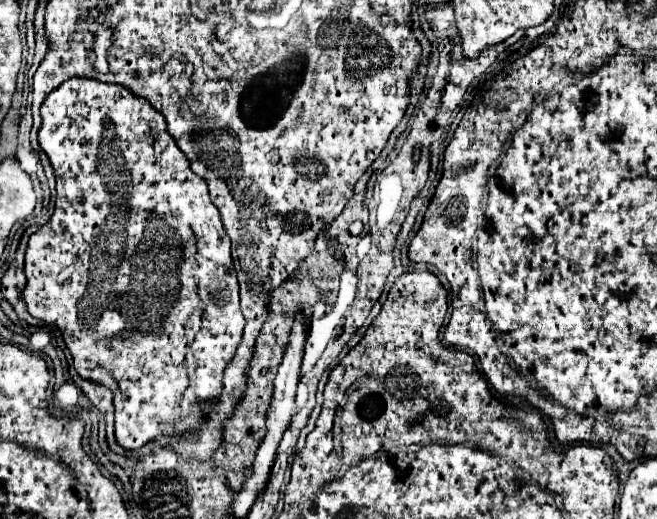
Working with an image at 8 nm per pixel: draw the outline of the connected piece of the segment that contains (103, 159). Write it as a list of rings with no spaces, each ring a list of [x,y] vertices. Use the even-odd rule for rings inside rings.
[[[70,79],[70,81],[62,83],[62,87],[58,87],[58,91],[52,91],[48,95],[48,99],[40,107],[40,117],[42,117],[42,125],[38,131],[38,143],[40,143],[42,151],[48,155],[50,165],[54,167],[58,195],[56,195],[54,215],[28,241],[26,277],[28,277],[28,283],[32,281],[34,287],[42,285],[42,295],[38,295],[38,303],[26,303],[26,305],[28,305],[28,311],[36,319],[42,319],[44,323],[52,323],[62,331],[64,341],[74,357],[74,367],[80,377],[112,389],[114,407],[116,407],[116,425],[114,425],[116,439],[124,449],[136,451],[138,447],[142,447],[144,443],[152,441],[160,435],[186,431],[188,427],[200,425],[200,421],[202,421],[200,401],[204,401],[204,403],[212,401],[218,395],[218,389],[222,389],[220,387],[222,371],[224,371],[226,363],[230,363],[230,359],[234,357],[234,351],[240,343],[242,329],[246,323],[242,309],[240,309],[239,282],[231,256],[231,240],[222,227],[218,209],[210,201],[206,181],[190,171],[186,157],[182,155],[182,151],[178,149],[178,145],[166,131],[164,115],[154,111],[154,107],[150,107],[150,103],[146,103],[146,99],[138,99],[138,97],[130,95],[130,91],[126,91],[126,87],[116,87],[116,85],[100,83],[94,79]],[[202,243],[204,243],[204,247],[210,249],[210,251],[206,251],[210,255],[206,255],[204,251],[200,255],[196,253],[196,251],[200,251]],[[100,253],[104,253],[104,273],[102,275],[100,275]],[[96,271],[100,275],[98,283],[89,283],[89,281],[96,281],[96,279],[92,279],[92,275],[96,277]]]

